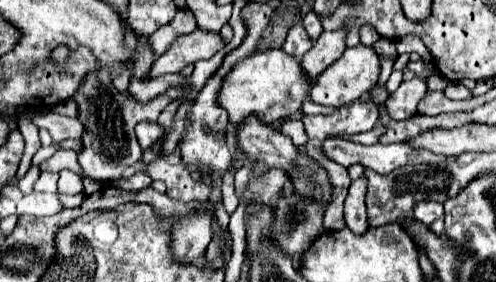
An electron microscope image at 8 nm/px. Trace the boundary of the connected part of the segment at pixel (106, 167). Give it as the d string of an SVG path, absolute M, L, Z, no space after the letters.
M105 70L91 72L73 100L79 104L79 120L85 124L83 134L83 152L79 154L79 164L83 168L83 174L97 182L109 182L123 176L127 166L133 166L141 160L141 146L135 136L135 124L141 120L157 120L163 108L172 100L181 98L183 86L170 88L167 92L149 101L149 104L141 104L137 100L131 100L129 96L121 96L115 88L111 88L111 76Z

